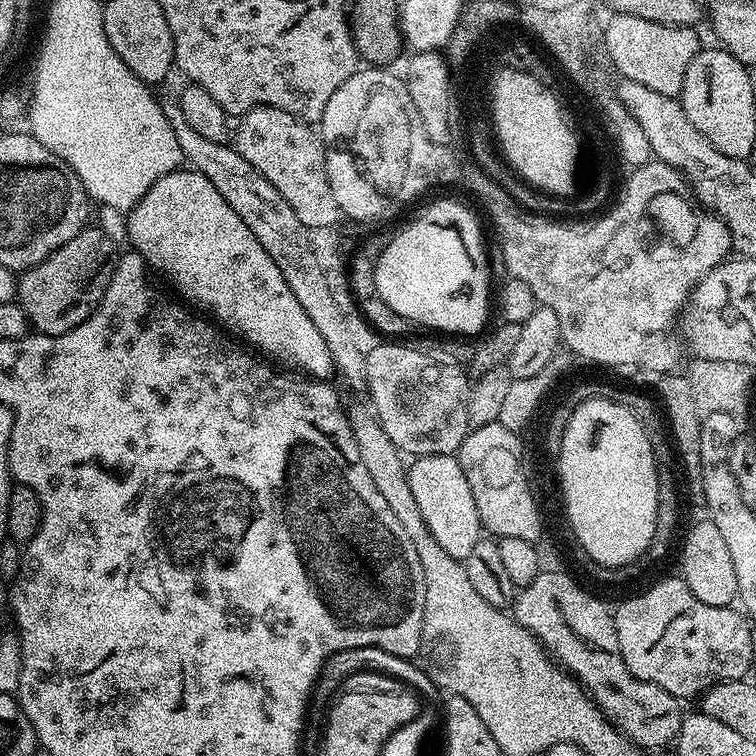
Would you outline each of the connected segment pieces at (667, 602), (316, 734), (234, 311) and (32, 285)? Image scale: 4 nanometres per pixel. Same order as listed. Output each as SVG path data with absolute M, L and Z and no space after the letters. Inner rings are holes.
M675 579L660 580L645 592L615 605L614 626L626 670L634 678L662 686L677 700L687 702L716 684L743 680L749 675L754 664L750 654L750 634L754 628L747 624L743 611L732 606L706 606L706 602L698 602L690 594L683 579Z
M354 646L350 650L338 650L338 654L330 654L330 658L324 662L324 668L320 671L320 679L317 680L310 697L310 711L307 713L306 720L309 725L317 724L317 728L309 727L303 733L302 744L305 749L312 748L315 744L317 747L323 741L324 730L320 725L325 723L334 697L345 687L344 680L350 679L355 672L377 672L378 675L389 676L392 680L401 680L404 683L401 685L407 686L424 702L432 700L438 695L435 682L430 679L427 671L415 659L390 654L390 650L378 650L374 646Z
M188 166L166 174L158 178L150 190L146 190L140 203L127 213L126 220L128 240L132 243L129 245L144 259L149 269L160 268L161 274L185 296L183 299L189 305L197 304L198 307L205 308L200 310L207 313L217 325L223 326L245 345L253 344L248 346L257 353L265 352L260 354L285 369L322 381L327 381L328 375L333 375L334 365L330 346L326 346L326 338L318 334L318 326L314 326L314 322L310 322L310 314L302 310L286 278L282 278L282 270L278 270L274 258L262 250L262 242L250 234L250 226L246 226L246 222L234 214L230 202L218 194L218 189L214 182L210 182L210 178Z
M85 226L45 260L19 273L16 294L29 325L45 336L61 336L86 322L102 302L116 269L116 244L100 228Z

